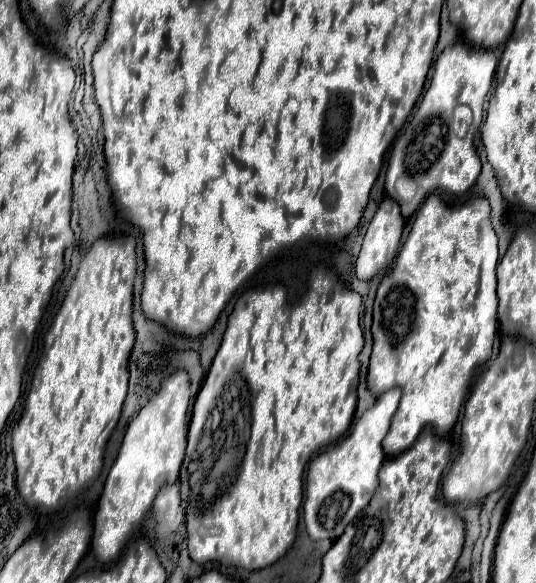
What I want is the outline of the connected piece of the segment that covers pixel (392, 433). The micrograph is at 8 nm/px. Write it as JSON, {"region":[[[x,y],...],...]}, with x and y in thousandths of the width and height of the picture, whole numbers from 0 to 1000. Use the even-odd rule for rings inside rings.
{"region":[[[813,333],[791,343],[787,357],[776,364],[765,401],[746,425],[731,463],[713,477],[698,515],[698,597],[687,628],[687,666],[701,679],[735,662],[750,666],[743,707],[735,710],[716,755],[720,782],[743,782],[761,772],[791,731],[806,731],[817,748],[832,748],[851,727],[873,662],[888,635],[914,617],[918,587],[927,576],[927,453],[929,407],[914,381],[914,350],[899,333],[881,336],[851,357],[832,353]]]}

